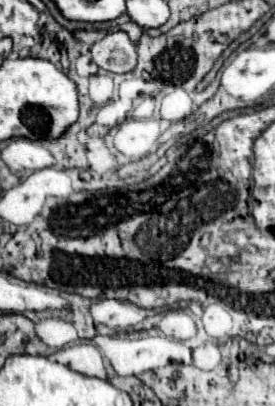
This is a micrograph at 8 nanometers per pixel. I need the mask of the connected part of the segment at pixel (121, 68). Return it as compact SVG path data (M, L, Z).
M124 31L108 33L90 47L94 63L110 73L128 73L136 67L136 45Z

